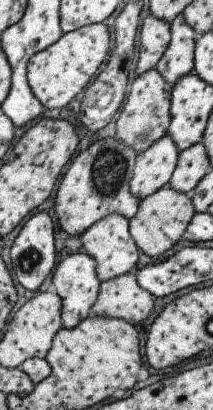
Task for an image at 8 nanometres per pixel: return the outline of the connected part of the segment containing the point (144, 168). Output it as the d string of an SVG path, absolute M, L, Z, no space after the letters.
M166 135L137 154L130 191L140 201L168 186L179 158L174 140Z

